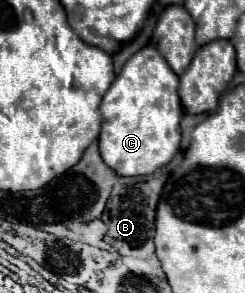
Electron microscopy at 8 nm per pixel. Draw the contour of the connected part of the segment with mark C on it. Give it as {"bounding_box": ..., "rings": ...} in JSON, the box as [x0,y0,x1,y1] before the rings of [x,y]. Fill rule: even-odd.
{"bounding_box":[98,45,182,177],"rings":[[[146,45],[126,61],[100,103],[104,121],[98,147],[102,161],[110,169],[122,177],[150,175],[172,161],[180,147],[182,105],[176,93],[178,87],[180,75],[168,67],[156,47]]]}

